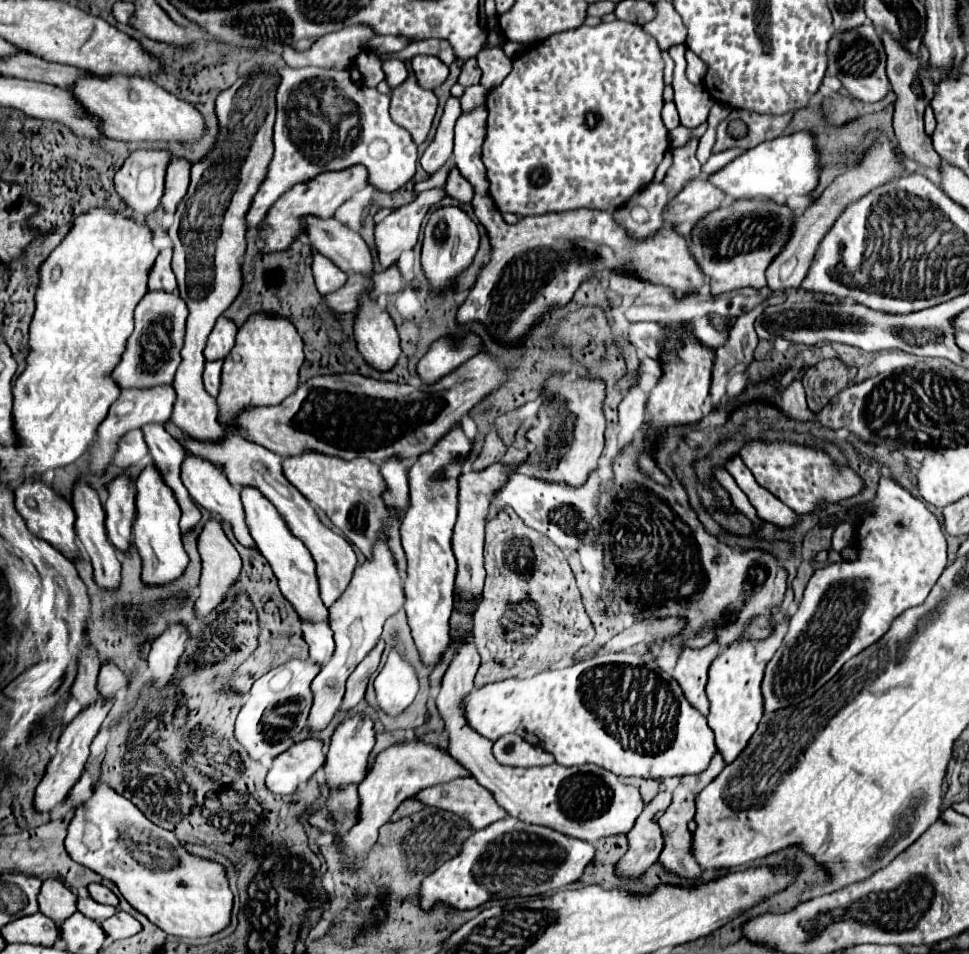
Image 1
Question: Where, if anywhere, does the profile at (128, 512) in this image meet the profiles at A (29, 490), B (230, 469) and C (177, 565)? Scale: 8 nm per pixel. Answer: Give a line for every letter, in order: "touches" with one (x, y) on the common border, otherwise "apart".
A: apart
B: apart
C: touches (134, 518)

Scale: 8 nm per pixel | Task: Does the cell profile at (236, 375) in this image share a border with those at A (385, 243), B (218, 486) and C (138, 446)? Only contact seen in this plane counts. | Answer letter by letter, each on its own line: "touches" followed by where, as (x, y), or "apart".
A: apart
B: apart
C: apart

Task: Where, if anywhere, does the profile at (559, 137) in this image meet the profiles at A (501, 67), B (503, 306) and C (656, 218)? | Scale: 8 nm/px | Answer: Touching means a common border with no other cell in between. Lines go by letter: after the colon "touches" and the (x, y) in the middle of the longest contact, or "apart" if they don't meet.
A: touches (504, 78)
B: touches (485, 167)
C: touches (633, 195)

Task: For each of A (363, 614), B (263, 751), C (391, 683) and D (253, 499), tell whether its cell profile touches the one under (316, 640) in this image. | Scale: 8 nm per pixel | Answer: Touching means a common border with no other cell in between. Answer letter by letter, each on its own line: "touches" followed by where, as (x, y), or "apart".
A: touches (333, 645)
B: touches (314, 661)
C: apart
D: touches (314, 618)

